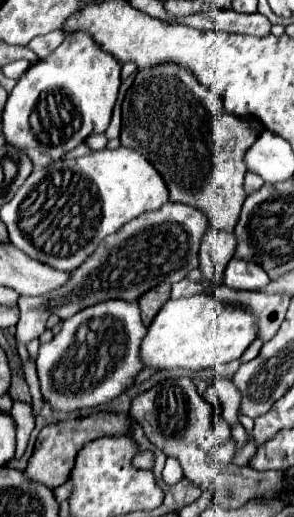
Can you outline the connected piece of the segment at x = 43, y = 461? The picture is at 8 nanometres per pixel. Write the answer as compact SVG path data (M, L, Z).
M92 413L88 417L76 417L76 419L66 419L60 423L50 423L40 431L36 439L34 453L28 459L28 465L24 469L24 477L28 481L36 481L50 489L56 489L68 479L68 473L74 465L74 457L84 443L102 435L116 435L116 433L128 433L128 431L130 431L130 419L126 415L116 415L116 413Z

